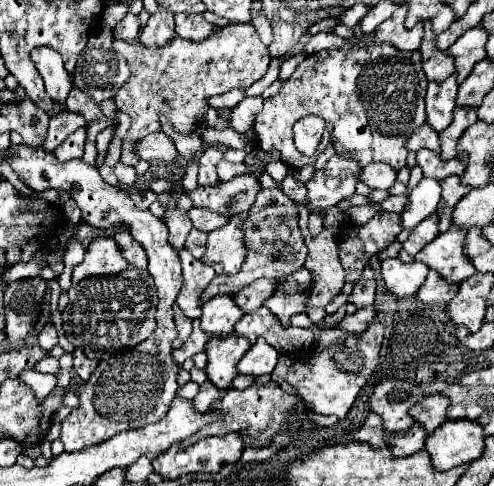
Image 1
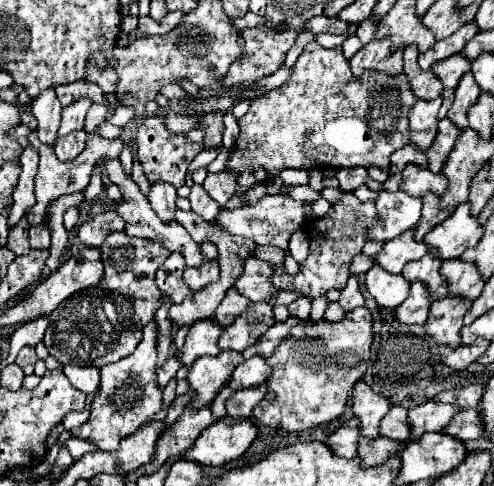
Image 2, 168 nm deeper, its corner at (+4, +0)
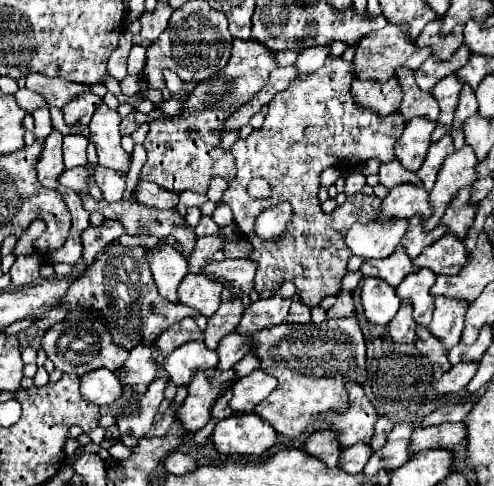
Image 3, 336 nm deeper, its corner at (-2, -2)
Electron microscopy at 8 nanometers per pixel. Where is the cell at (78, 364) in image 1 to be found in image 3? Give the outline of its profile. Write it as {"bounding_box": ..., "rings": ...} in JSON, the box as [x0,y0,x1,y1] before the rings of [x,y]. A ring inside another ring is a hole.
{"bounding_box":[80,368,122,406],"rings":[[[98,368],[80,378],[80,394],[86,402],[108,406],[122,396],[122,384],[118,382],[118,376],[114,372]]]}

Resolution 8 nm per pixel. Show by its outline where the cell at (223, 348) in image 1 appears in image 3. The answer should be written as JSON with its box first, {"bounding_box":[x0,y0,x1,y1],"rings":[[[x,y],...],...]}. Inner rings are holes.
{"bounding_box":[178,370,236,434],"rings":[[[198,370],[194,378],[188,384],[188,398],[184,404],[178,408],[178,418],[182,420],[184,428],[194,434],[202,426],[208,424],[212,416],[212,406],[214,402],[222,396],[222,392],[232,386],[236,378],[236,372],[230,370]]]}

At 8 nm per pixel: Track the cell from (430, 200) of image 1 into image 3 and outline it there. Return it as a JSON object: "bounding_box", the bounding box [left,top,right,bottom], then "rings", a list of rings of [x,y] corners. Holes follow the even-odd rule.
{"bounding_box":[346,218,410,258],"rings":[[[376,218],[368,224],[356,222],[346,234],[346,244],[356,256],[386,258],[404,238],[410,222],[406,218]]]}

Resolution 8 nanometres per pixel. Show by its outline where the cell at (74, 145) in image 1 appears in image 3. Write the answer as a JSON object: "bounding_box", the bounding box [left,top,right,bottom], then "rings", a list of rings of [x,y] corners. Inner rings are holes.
{"bounding_box":[64,134,88,168],"rings":[[[82,134],[64,136],[64,166],[66,168],[82,166],[82,162],[86,162],[86,146],[88,138],[84,138]]]}

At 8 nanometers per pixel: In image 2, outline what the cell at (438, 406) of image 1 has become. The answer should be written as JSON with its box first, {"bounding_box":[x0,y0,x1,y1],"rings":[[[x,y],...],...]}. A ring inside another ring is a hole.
{"bounding_box":[380,406,410,440],"rings":[[[392,406],[384,416],[384,420],[380,422],[380,436],[386,436],[390,440],[408,440],[410,430],[408,430],[406,414],[408,414],[406,408]]]}

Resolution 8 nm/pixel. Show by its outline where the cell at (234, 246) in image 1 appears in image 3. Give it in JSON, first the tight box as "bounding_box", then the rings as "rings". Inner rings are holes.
{"bounding_box":[180,274,224,316],"rings":[[[186,274],[180,282],[180,302],[198,310],[202,316],[212,316],[220,306],[220,292],[224,286],[202,274]]]}

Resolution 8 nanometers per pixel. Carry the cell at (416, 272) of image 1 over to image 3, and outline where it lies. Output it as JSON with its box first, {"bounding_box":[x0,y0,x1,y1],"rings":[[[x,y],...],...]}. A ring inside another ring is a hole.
{"bounding_box":[362,276,402,324],"rings":[[[366,276],[362,280],[362,306],[368,322],[388,324],[398,312],[402,300],[396,294],[396,288],[384,282],[382,278]]]}

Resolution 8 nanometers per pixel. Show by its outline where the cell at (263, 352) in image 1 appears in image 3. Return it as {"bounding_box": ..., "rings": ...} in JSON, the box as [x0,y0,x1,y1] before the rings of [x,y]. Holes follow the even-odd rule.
{"bounding_box":[230,370,276,412],"rings":[[[252,370],[248,376],[236,380],[232,384],[232,392],[234,398],[230,400],[230,406],[234,412],[252,412],[256,408],[258,402],[262,402],[266,398],[266,394],[270,394],[276,386],[276,378],[266,374],[264,370]]]}

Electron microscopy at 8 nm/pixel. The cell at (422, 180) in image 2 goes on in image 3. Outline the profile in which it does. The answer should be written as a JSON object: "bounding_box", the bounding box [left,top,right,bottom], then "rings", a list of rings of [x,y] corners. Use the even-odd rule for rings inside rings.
{"bounding_box":[382,184,434,220],"rings":[[[400,184],[390,190],[390,194],[382,200],[382,212],[384,218],[412,218],[420,214],[424,220],[430,218],[434,212],[430,204],[430,194],[418,186],[418,184]]]}

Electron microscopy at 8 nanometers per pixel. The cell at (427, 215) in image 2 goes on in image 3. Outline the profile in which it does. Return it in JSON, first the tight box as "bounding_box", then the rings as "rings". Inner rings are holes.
{"bounding_box":[402,216,446,258],"rings":[[[414,216],[410,218],[410,230],[406,232],[406,236],[402,238],[402,246],[406,248],[406,252],[410,254],[410,258],[418,256],[428,244],[436,242],[438,238],[442,238],[446,234],[446,226],[440,226],[440,228],[434,228],[430,232],[424,230],[424,220],[420,216]]]}

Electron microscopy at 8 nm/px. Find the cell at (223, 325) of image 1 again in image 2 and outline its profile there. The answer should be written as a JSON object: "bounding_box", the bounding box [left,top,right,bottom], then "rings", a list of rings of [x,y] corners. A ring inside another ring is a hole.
{"bounding_box":[176,318,222,366],"rings":[[[210,318],[192,324],[186,334],[184,348],[176,352],[176,358],[180,360],[180,364],[192,366],[200,356],[220,354],[220,350],[218,350],[220,332],[222,332],[222,328],[218,324],[214,324]]]}

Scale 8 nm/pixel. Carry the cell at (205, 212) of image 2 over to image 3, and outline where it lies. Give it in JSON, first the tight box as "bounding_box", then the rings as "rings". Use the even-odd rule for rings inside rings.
{"bounding_box":[194,214,220,236],"rings":[[[202,214],[202,218],[200,218],[198,226],[194,228],[196,236],[204,236],[204,234],[218,234],[218,230],[220,230],[220,228],[214,224],[212,216],[206,216],[206,214]]]}

